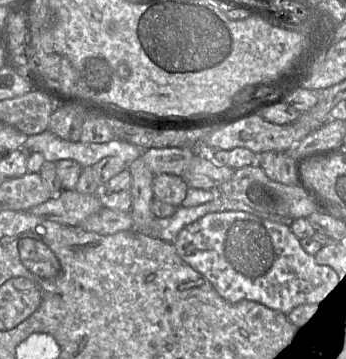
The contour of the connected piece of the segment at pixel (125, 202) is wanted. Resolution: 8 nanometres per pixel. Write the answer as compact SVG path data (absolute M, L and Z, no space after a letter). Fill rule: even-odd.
M127 168L100 184L95 192L103 208L130 211L132 206L131 174Z

